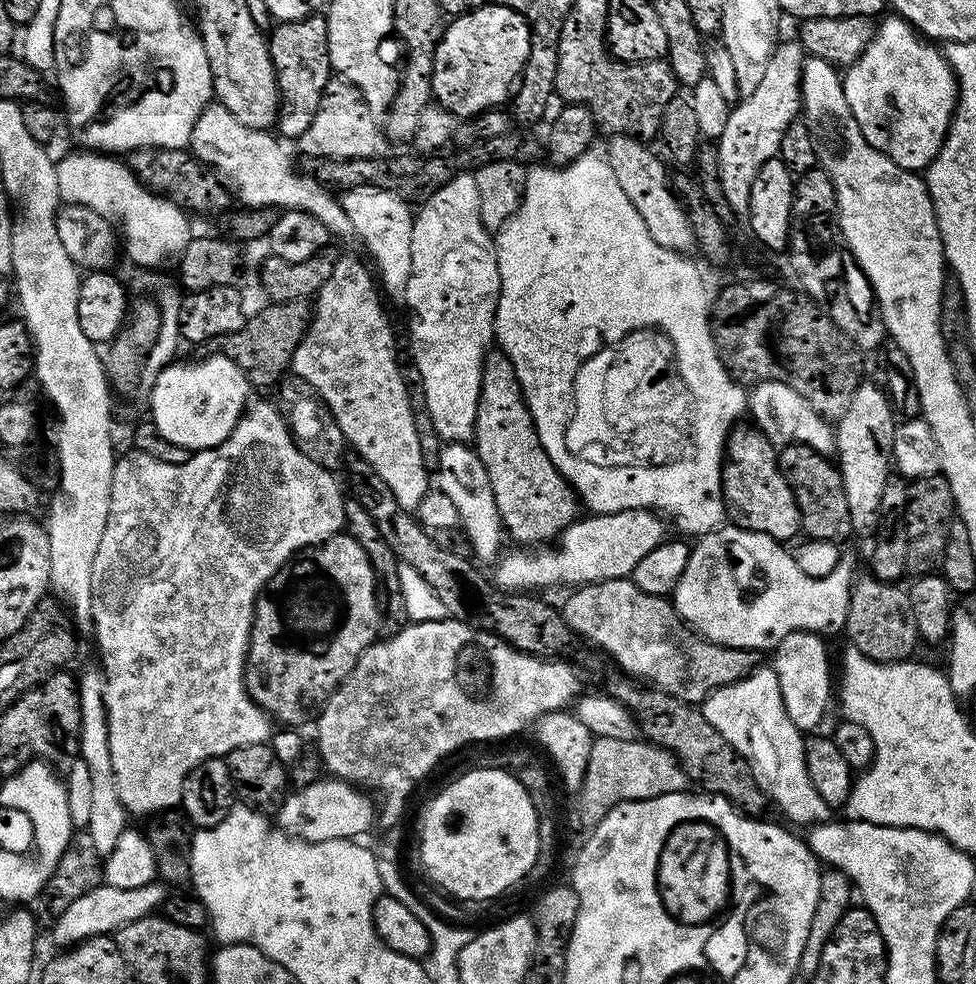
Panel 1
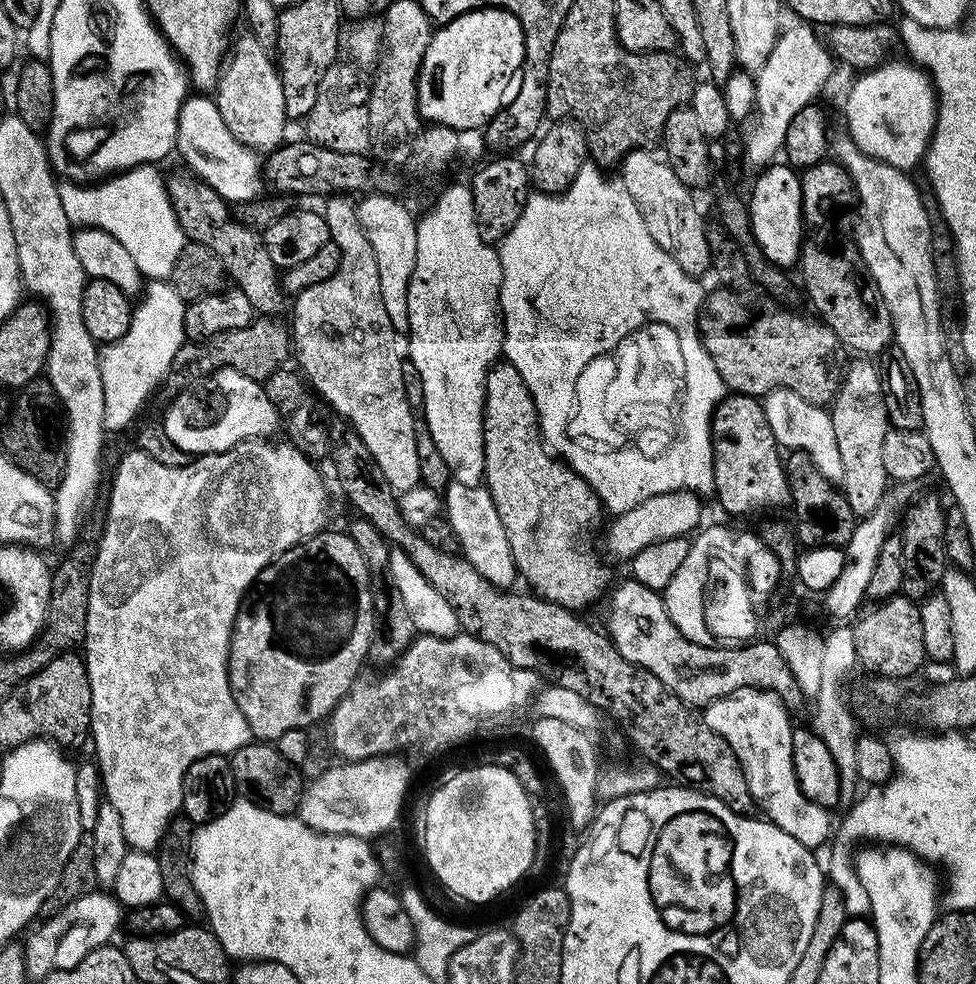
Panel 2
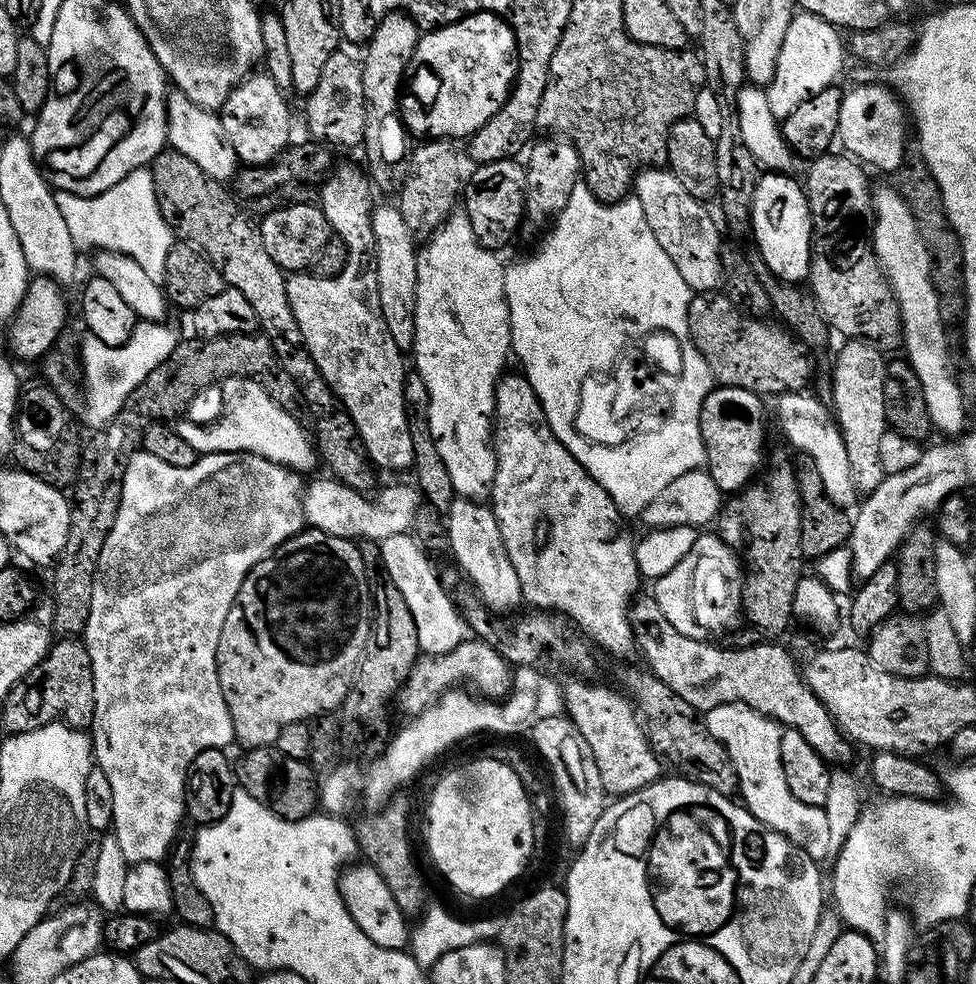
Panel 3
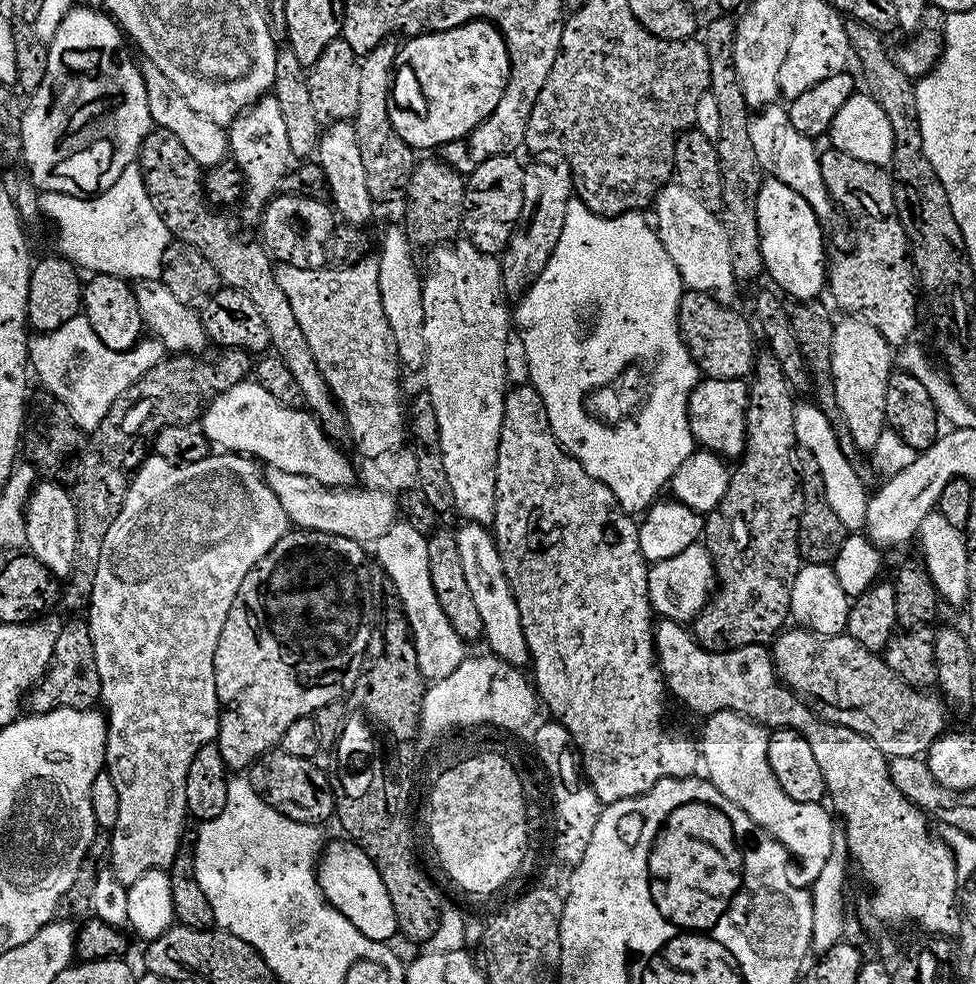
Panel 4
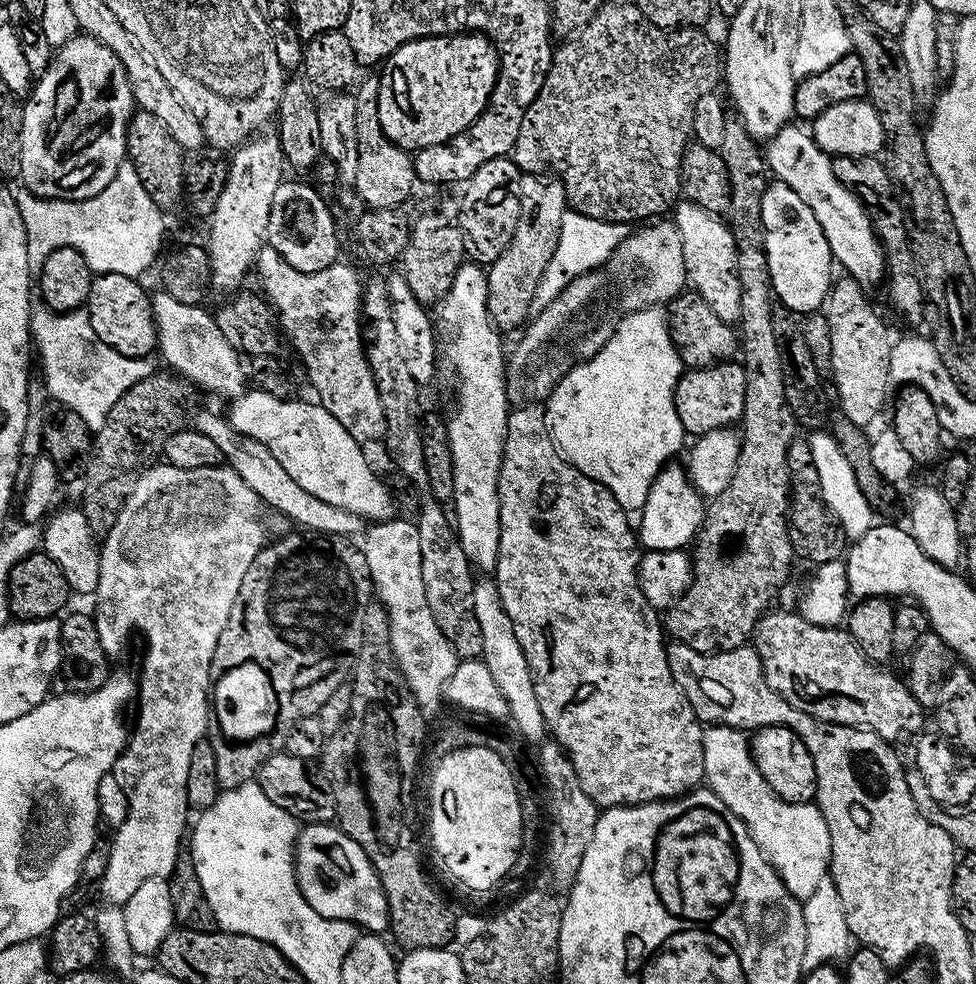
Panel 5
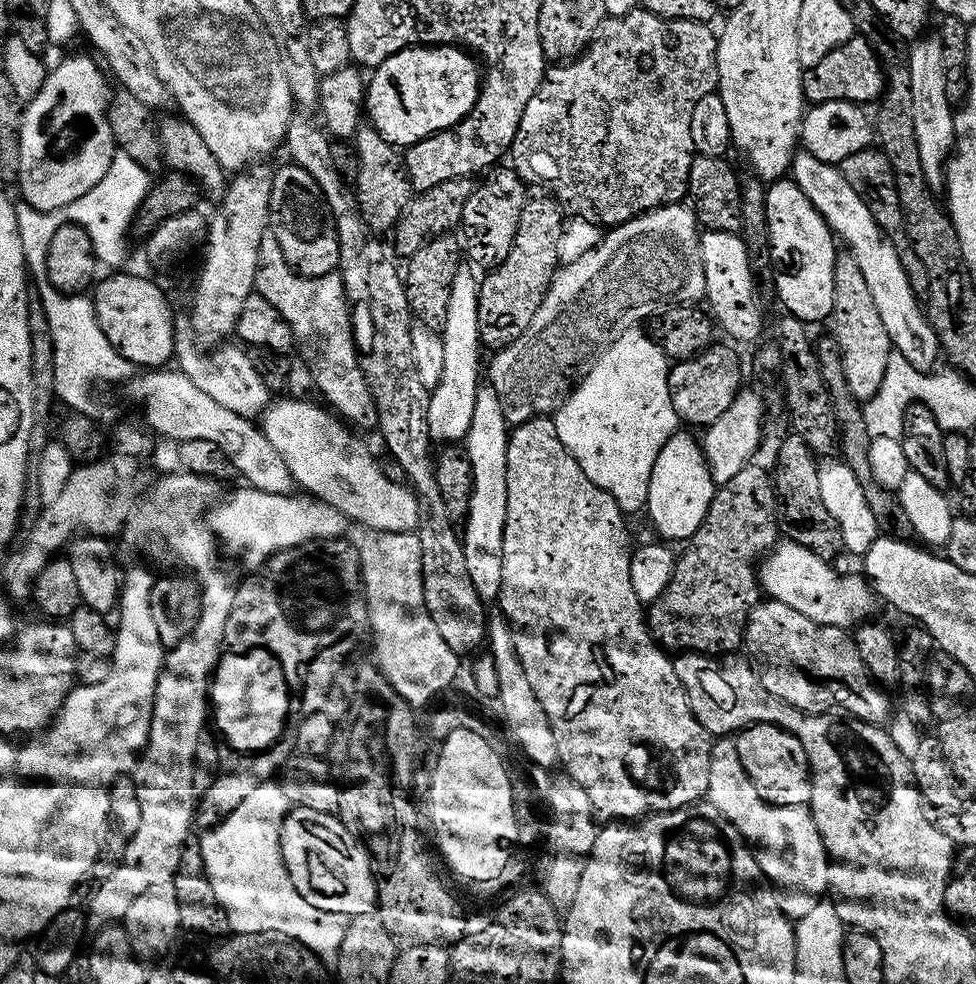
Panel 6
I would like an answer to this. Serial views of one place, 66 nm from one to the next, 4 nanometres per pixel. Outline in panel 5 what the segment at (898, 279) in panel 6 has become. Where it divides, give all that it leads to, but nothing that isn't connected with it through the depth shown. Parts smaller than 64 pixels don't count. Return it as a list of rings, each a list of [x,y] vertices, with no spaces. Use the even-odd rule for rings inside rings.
[[[796,122],[784,125],[778,134],[766,144],[766,168],[779,183],[790,186],[810,211],[818,218],[826,242],[830,242],[833,261],[844,267],[843,271],[865,286],[871,286],[885,279],[886,249],[879,236],[876,225],[865,201],[859,200],[834,174],[833,157],[829,156],[814,142],[811,131]],[[797,124],[797,125],[796,125]],[[773,172],[773,173],[772,173]],[[776,175],[776,176],[774,176]]]

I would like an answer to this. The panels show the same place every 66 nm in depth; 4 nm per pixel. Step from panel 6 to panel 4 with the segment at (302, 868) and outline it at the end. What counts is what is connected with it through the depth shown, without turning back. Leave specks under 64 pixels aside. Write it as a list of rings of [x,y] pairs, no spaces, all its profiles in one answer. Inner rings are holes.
[[[339,839],[329,848],[327,845],[318,856],[316,880],[325,900],[333,904],[343,916],[350,918],[350,922],[354,922],[354,926],[358,926],[358,930],[362,930],[366,938],[391,941],[391,936],[395,937],[398,932],[396,915],[390,902],[390,894],[386,894],[386,886],[382,886],[376,864],[355,843]]]

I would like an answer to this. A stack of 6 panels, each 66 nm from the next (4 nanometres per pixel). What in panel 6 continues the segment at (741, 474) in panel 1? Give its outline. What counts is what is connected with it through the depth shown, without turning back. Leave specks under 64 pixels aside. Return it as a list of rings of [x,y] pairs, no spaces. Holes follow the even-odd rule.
[[[713,342],[698,354],[685,360],[677,360],[668,370],[668,389],[670,402],[677,417],[688,424],[707,426],[714,423],[719,416],[726,414],[730,402],[740,393],[740,356],[731,348],[733,345]]]

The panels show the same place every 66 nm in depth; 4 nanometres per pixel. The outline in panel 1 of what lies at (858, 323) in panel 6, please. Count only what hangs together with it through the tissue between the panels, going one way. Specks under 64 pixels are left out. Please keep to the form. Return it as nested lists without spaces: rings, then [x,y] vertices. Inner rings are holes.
[[[861,382],[846,406],[846,414],[835,421],[835,459],[842,474],[846,490],[846,503],[850,506],[850,522],[853,533],[871,533],[880,522],[882,490],[886,486],[892,464],[892,443],[897,419],[892,415],[892,407],[879,383]]]

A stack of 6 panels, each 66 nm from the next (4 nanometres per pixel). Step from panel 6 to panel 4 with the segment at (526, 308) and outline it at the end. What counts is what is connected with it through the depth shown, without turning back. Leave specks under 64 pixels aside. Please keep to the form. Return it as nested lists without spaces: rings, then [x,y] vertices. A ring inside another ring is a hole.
[[[547,159],[537,160],[540,160],[537,164],[524,164],[522,214],[500,260],[500,279],[503,280],[505,293],[508,294],[523,293],[529,284],[535,282],[538,274],[542,274],[546,262],[550,262],[550,254],[554,254],[554,246],[558,246],[562,226],[566,226],[568,203],[574,199],[572,171],[567,163],[547,164],[544,161]]]

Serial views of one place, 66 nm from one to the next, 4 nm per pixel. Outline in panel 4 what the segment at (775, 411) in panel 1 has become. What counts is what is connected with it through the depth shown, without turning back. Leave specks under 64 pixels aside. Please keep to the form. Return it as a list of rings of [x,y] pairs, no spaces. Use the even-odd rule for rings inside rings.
[[[812,402],[797,403],[794,430],[797,445],[801,448],[808,448],[814,454],[814,458],[818,458],[818,470],[822,470],[824,497],[826,502],[830,502],[830,510],[834,510],[834,514],[838,514],[838,522],[842,522],[845,530],[852,534],[859,533],[866,524],[869,493],[858,480],[854,466],[839,450],[837,439],[834,438],[834,432],[825,415],[822,414],[822,410]]]

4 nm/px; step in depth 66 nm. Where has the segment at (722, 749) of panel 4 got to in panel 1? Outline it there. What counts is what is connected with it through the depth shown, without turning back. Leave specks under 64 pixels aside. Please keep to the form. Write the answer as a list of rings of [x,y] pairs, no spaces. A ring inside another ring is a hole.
[[[757,666],[743,680],[709,692],[702,701],[702,711],[706,722],[748,763],[754,782],[758,782],[775,807],[776,804],[780,807],[786,819],[803,826],[823,824],[829,819],[830,809],[822,802],[818,790],[814,790],[814,782],[810,782],[806,770],[805,733],[786,714],[775,667]]]

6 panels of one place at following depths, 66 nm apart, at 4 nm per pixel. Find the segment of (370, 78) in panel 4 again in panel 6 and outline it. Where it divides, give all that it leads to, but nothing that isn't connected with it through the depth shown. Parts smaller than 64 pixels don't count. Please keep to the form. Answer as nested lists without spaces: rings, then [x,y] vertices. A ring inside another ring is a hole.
[[[364,122],[359,125],[354,135],[354,155],[357,164],[357,176],[354,181],[356,205],[366,222],[366,226],[377,234],[391,233],[404,211],[406,204],[414,195],[408,175],[404,173],[401,149],[386,142],[378,130]]]

